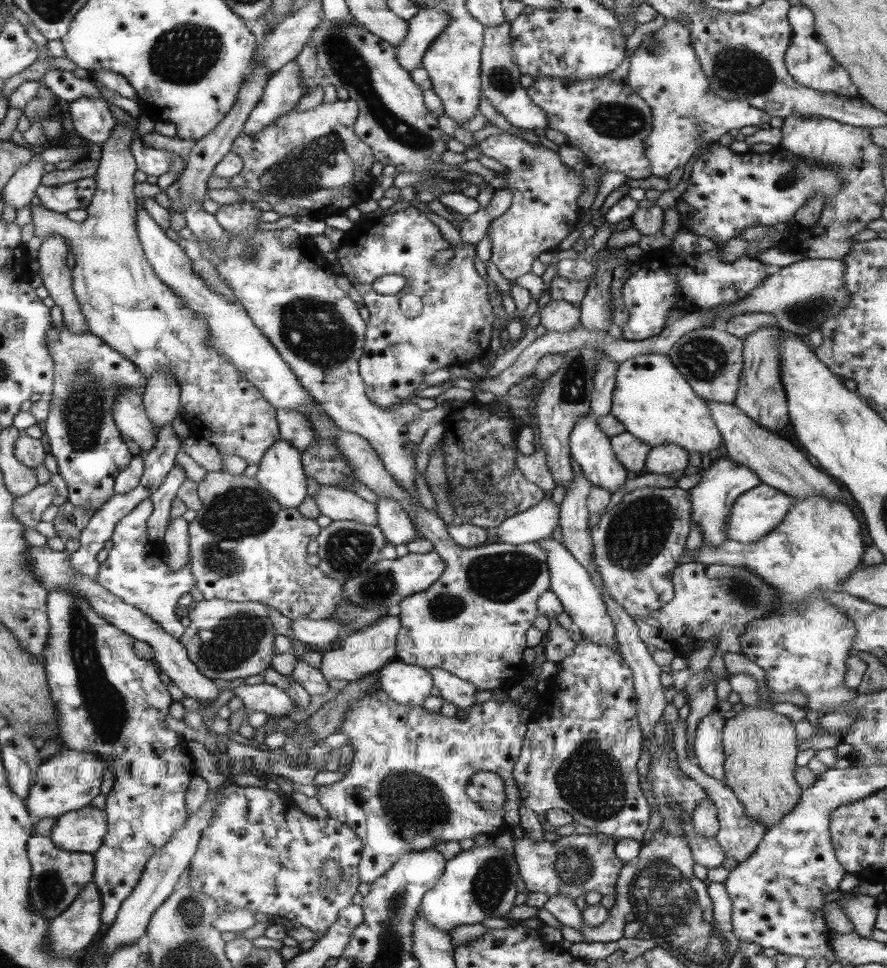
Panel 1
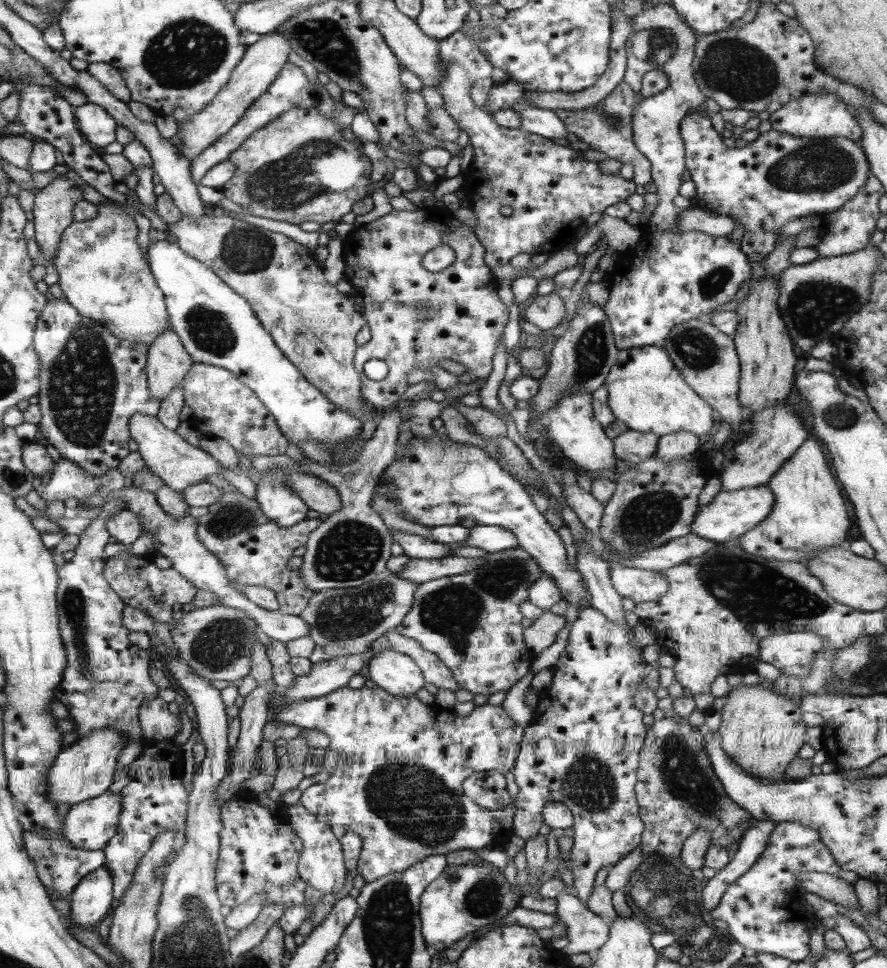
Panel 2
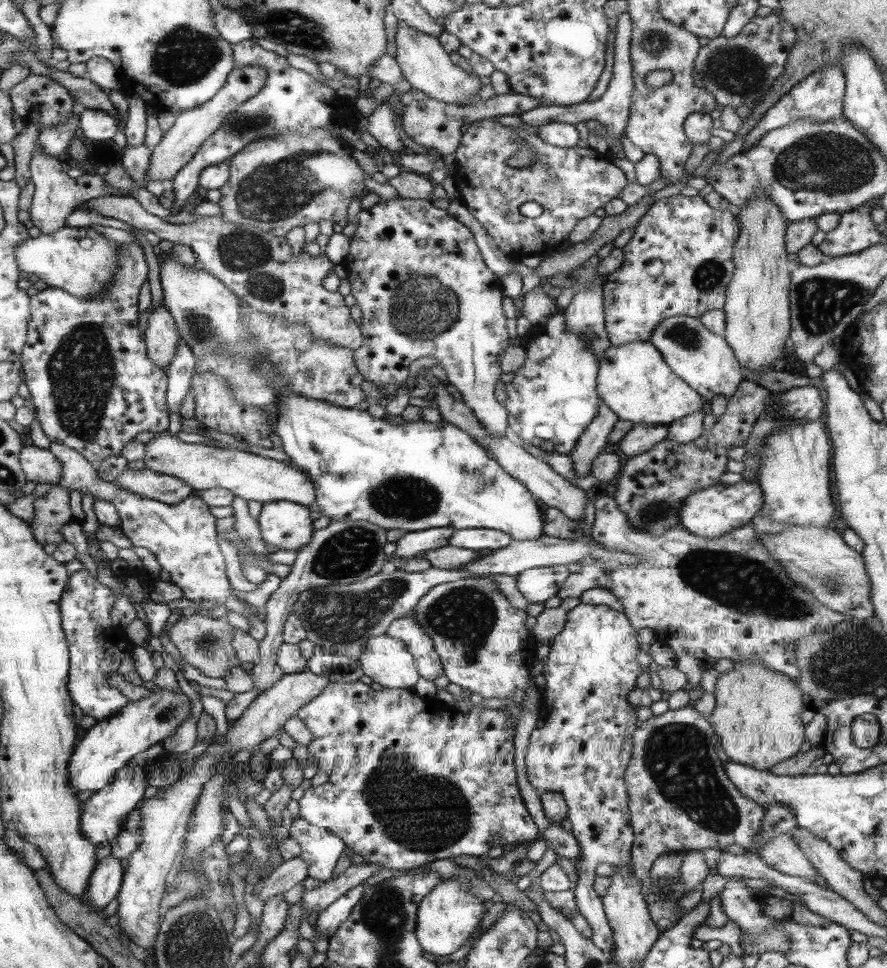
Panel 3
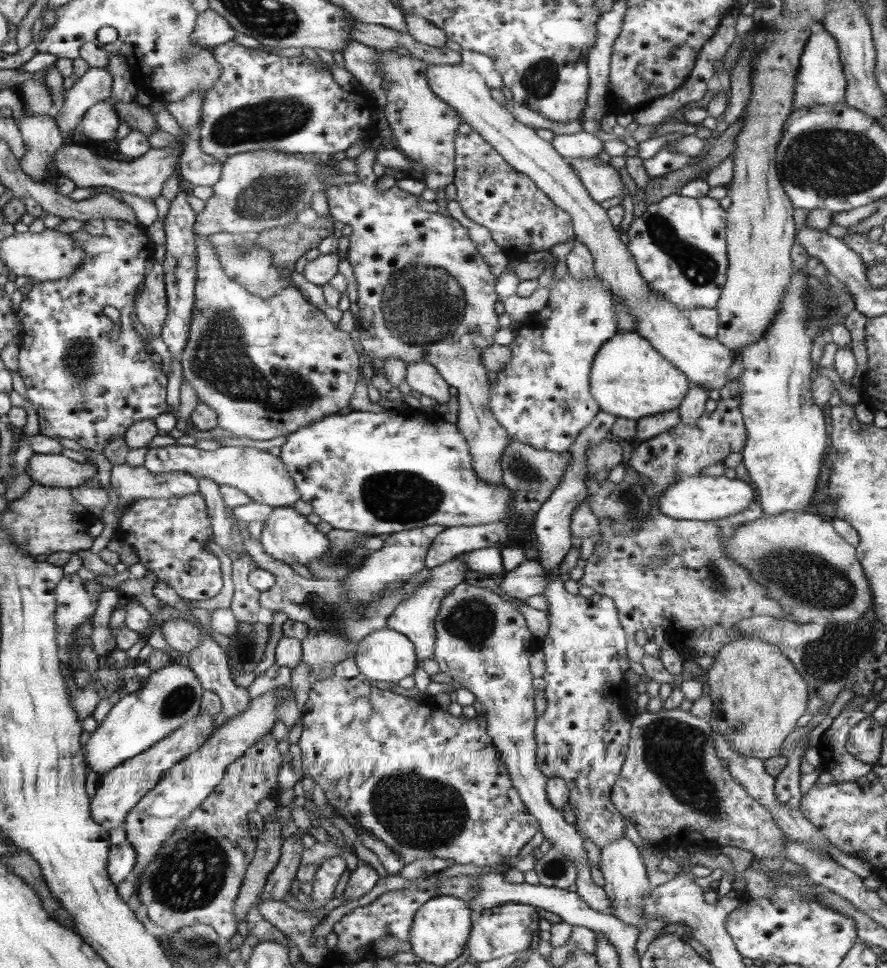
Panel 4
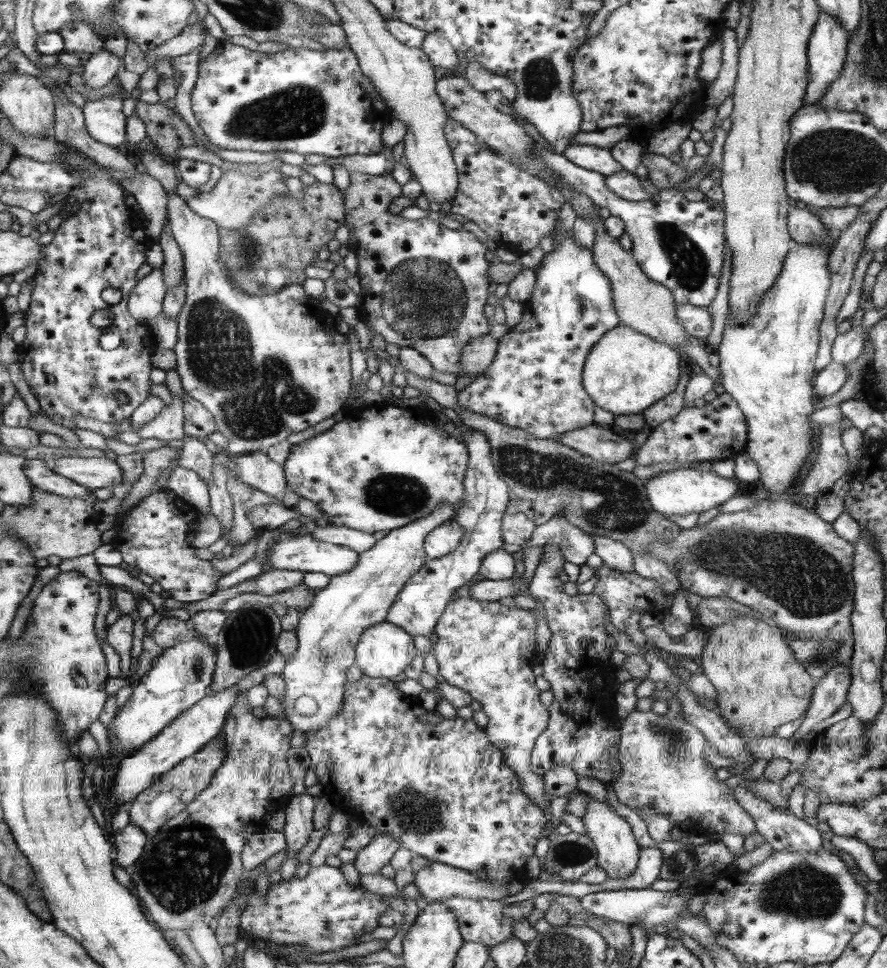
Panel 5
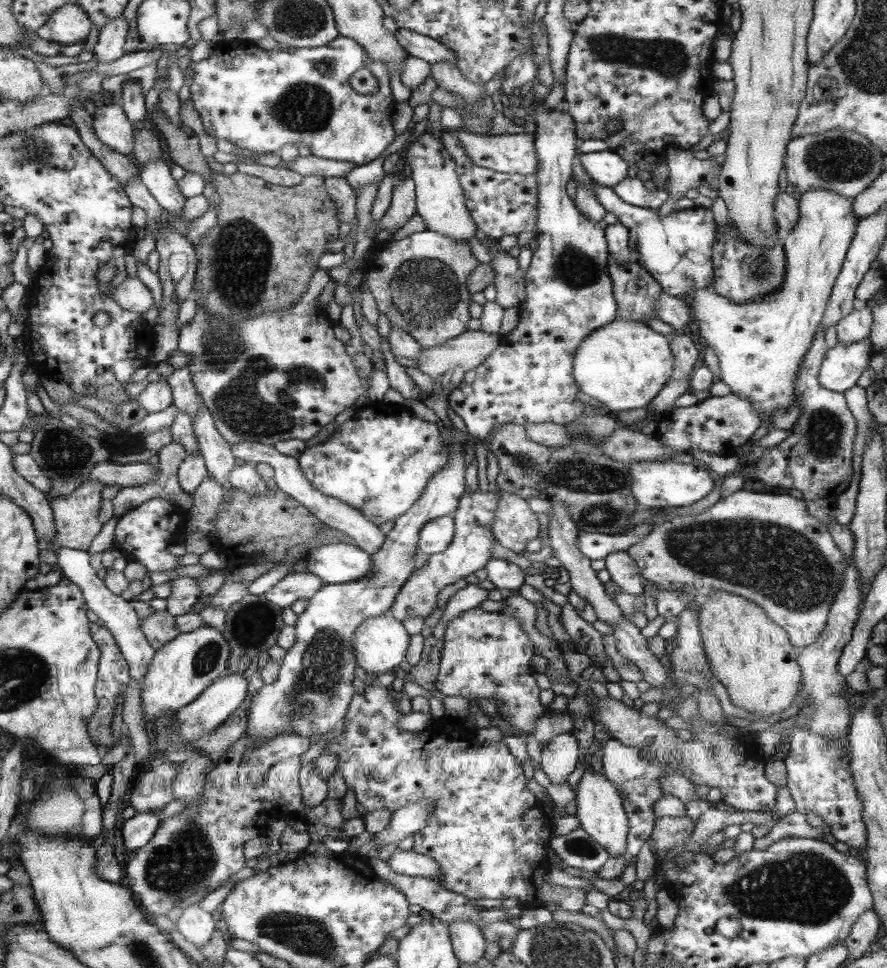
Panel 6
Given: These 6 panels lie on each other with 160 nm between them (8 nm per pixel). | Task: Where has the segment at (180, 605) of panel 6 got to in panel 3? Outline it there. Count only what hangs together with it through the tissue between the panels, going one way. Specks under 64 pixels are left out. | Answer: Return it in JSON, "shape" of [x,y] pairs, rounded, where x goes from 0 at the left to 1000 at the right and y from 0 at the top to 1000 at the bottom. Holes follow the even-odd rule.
{"shape":[[[59,458],[56,467],[70,477],[72,490],[65,498],[79,509],[88,505],[92,511],[101,509],[106,518],[115,517],[129,522],[136,533],[138,550],[147,556],[150,564],[167,567],[176,574],[180,586],[193,595],[194,603],[204,607],[206,617],[219,622],[244,622],[249,630],[262,630],[278,636],[278,622],[262,613],[262,604],[255,596],[254,576],[246,563],[245,536],[237,530],[237,523],[228,519],[223,508],[219,508],[201,522],[186,521],[135,504],[131,500],[115,496],[108,480],[96,472],[70,459]]]}

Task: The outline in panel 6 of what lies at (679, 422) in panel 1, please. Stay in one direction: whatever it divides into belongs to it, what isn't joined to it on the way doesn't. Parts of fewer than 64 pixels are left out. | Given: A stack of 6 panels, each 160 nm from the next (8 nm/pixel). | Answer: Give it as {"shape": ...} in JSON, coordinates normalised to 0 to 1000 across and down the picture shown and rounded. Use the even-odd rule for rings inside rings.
{"shape":[[[699,329],[673,339],[669,345],[657,350],[647,372],[647,388],[649,388],[649,396],[655,406],[682,417],[691,429],[700,425],[715,425],[729,420],[755,393],[759,384],[760,369],[755,351],[737,342],[729,334]]]}

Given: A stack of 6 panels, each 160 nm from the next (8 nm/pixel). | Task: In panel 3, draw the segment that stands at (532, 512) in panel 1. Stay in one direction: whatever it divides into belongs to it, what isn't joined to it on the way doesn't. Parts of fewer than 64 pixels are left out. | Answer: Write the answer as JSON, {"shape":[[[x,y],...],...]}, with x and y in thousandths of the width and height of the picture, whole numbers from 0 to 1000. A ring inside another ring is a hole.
{"shape":[[[523,545],[511,550],[511,553],[506,556],[505,564],[525,566],[525,568],[534,568],[537,570],[542,568],[559,569],[574,564],[576,558],[576,554],[565,548]]]}

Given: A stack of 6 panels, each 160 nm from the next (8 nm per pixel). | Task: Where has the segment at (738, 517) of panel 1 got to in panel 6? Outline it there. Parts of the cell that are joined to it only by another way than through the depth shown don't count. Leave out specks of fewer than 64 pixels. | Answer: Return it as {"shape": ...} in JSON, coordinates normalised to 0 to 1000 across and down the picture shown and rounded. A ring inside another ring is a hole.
{"shape":[[[722,476],[710,478],[715,517],[728,525],[778,523],[796,514],[806,504],[799,486],[789,486],[781,479],[764,479],[756,476]]]}

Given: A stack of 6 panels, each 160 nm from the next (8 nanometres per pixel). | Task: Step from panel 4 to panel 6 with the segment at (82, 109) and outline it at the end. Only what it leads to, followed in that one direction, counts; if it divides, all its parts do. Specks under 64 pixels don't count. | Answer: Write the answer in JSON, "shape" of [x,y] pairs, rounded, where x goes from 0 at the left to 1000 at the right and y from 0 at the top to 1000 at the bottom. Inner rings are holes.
{"shape":[[[138,14],[112,31],[110,43],[104,52],[109,66],[129,64],[142,56],[140,43],[142,43],[144,30],[145,25],[141,21],[140,14]]]}

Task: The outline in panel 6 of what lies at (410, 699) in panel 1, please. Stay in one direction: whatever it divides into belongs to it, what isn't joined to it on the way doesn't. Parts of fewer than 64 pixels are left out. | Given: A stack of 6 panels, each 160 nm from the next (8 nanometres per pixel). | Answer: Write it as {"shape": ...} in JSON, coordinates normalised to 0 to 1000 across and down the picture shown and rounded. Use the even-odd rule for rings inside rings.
{"shape":[[[441,630],[435,635],[413,639],[400,652],[397,663],[405,693],[419,697],[440,695],[442,690],[446,691],[451,684],[458,682],[460,663],[462,663],[462,657],[458,649],[441,635]]]}

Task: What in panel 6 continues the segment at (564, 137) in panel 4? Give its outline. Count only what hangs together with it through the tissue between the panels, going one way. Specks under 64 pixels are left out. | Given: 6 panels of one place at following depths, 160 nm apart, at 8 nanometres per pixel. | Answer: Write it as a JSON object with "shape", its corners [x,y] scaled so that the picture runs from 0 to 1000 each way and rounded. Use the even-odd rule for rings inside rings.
{"shape":[[[688,155],[653,159],[653,168],[666,186],[692,194],[708,183],[709,169],[698,159]]]}

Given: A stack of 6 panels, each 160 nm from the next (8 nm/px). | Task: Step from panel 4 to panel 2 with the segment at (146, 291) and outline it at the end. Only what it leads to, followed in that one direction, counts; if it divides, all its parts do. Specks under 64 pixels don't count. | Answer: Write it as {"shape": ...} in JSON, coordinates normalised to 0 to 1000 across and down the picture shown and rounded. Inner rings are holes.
{"shape":[[[193,339],[168,358],[167,396],[169,405],[183,414],[206,396],[219,372],[207,353]]]}

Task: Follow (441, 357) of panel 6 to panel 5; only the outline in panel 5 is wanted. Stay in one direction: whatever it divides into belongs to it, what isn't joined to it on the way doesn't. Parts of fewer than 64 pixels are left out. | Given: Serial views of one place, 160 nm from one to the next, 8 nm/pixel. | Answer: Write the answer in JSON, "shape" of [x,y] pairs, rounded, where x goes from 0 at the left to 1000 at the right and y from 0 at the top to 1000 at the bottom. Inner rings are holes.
{"shape":[[[542,347],[526,355],[520,367],[520,386],[515,390],[548,383],[560,368],[561,357],[563,352],[554,347]]]}

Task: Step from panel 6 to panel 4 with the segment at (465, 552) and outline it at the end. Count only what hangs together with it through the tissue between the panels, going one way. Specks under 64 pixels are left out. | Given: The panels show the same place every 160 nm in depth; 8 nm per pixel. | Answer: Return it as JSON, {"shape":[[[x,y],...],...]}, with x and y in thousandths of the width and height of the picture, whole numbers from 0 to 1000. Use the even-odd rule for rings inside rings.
{"shape":[[[415,154],[407,158],[401,164],[401,171],[404,177],[401,180],[406,183],[406,187],[401,189],[390,189],[388,191],[381,191],[372,193],[365,200],[369,204],[371,211],[372,223],[377,228],[386,229],[389,232],[397,233],[397,241],[393,245],[392,264],[397,274],[399,287],[401,288],[404,309],[401,314],[406,317],[406,355],[408,362],[410,362],[413,371],[426,370],[426,372],[435,372],[436,370],[450,370],[453,374],[462,376],[463,374],[484,374],[492,382],[498,387],[498,390],[507,398],[512,399],[516,403],[516,436],[514,436],[515,442],[520,444],[521,449],[524,450],[524,455],[530,461],[530,467],[533,471],[533,482],[539,492],[543,493],[543,496],[555,500],[555,502],[568,502],[568,487],[565,485],[565,475],[570,467],[570,462],[576,455],[574,446],[561,436],[560,431],[554,423],[554,397],[550,393],[550,381],[548,376],[545,375],[545,365],[557,355],[557,345],[564,341],[564,335],[561,335],[561,324],[557,322],[557,316],[561,312],[561,306],[557,302],[557,293],[559,293],[559,287],[555,285],[555,280],[545,264],[539,260],[537,251],[528,244],[528,237],[523,232],[519,232],[516,227],[513,227],[507,222],[502,223],[492,219],[478,219],[476,214],[471,211],[471,204],[453,196],[449,192],[444,192],[435,197],[428,197],[424,193],[424,187],[426,184],[422,181],[419,173],[423,169],[425,156],[422,154]],[[512,576],[492,588],[486,589],[486,596],[472,605],[461,618],[448,624],[443,633],[437,637],[436,648],[453,654],[466,662],[471,677],[471,684],[476,686],[477,680],[488,680],[492,668],[492,638],[496,631],[498,619],[503,613],[507,612],[515,603],[524,600],[524,593],[530,589],[521,577]]]}

